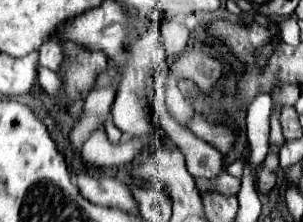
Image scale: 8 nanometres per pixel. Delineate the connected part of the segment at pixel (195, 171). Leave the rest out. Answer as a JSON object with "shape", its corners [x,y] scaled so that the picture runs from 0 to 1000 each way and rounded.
{"shape":[[[508,428],[502,446],[502,491],[515,509],[521,563],[554,599],[554,617],[594,662],[601,698],[614,707],[614,761],[634,797],[673,797],[673,806],[706,806],[733,779],[733,698],[686,653],[680,635],[653,626],[634,590],[594,572],[561,536],[561,509],[541,473],[541,446]]]}

